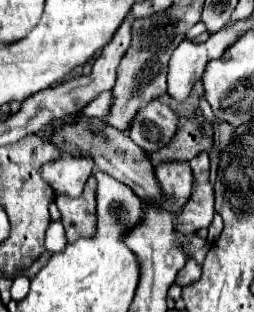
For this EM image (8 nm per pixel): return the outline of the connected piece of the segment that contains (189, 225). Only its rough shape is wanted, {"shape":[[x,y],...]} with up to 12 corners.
{"shape":[[208,154],[192,158],[194,188],[174,222],[182,236],[210,226]]}

